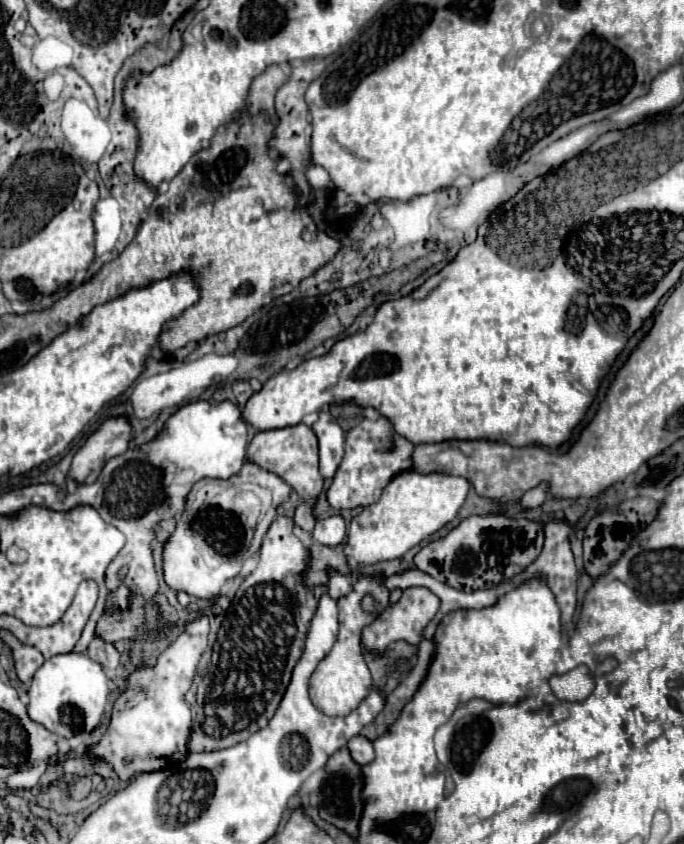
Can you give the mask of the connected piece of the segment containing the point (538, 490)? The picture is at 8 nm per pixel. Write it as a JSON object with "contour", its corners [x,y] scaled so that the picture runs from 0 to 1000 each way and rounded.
{"contour":[[[792,572],[792,575],[769,582],[766,589],[760,591],[760,598],[763,598],[763,603],[784,603],[798,594],[798,589],[801,589],[801,575]]]}

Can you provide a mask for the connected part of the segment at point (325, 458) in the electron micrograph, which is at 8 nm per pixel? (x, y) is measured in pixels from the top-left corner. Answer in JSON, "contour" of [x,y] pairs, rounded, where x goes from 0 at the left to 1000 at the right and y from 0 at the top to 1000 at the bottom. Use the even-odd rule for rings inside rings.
{"contour":[[[480,482],[465,487],[462,501],[456,501],[456,511],[465,520],[468,534],[468,560],[474,565],[488,565],[500,541],[503,541],[503,511],[488,499]]]}

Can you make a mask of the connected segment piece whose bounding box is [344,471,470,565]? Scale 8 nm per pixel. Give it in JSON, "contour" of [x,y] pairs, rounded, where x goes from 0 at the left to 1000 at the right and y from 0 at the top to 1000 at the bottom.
{"contour":[[[608,558],[582,560],[582,565],[564,575],[550,598],[532,601],[532,605],[515,615],[503,655],[529,669],[588,660],[594,653],[626,639],[670,610],[673,601],[681,594],[684,579],[687,572],[675,565],[643,560],[617,563]]]}

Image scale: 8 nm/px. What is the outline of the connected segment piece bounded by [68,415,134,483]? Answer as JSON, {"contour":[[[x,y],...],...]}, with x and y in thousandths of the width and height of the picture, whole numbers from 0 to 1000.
{"contour":[[[181,492],[158,494],[114,532],[105,546],[102,568],[137,572],[158,544],[181,537],[193,525],[196,508]]]}

